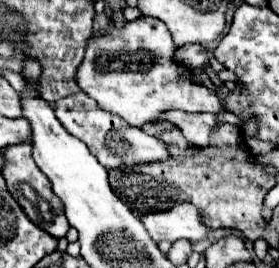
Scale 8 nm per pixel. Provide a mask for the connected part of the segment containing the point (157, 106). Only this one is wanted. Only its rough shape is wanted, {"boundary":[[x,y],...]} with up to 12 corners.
{"boundary":[[139,17],[87,41],[75,79],[135,127],[169,109],[219,113],[171,61],[165,23]]}

